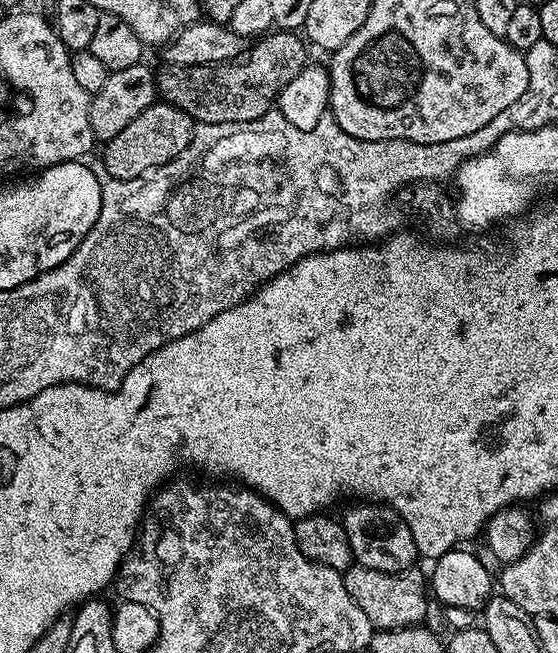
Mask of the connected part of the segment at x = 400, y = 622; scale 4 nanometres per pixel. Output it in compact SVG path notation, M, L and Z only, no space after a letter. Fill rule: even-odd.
M353 563L352 567L343 573L344 585L346 590L350 590L354 602L362 606L366 618L370 618L373 629L415 628L425 623L424 615L428 612L429 600L425 592L425 573L423 576L418 569L419 567L413 566L404 572L386 574L382 570L366 570L366 566Z

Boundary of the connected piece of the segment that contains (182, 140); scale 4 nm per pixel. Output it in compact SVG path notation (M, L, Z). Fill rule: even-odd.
M157 102L151 104L126 130L114 134L114 138L103 145L103 171L108 172L116 180L133 180L143 176L153 168L160 168L166 162L178 158L190 146L194 122L182 110L172 104Z

